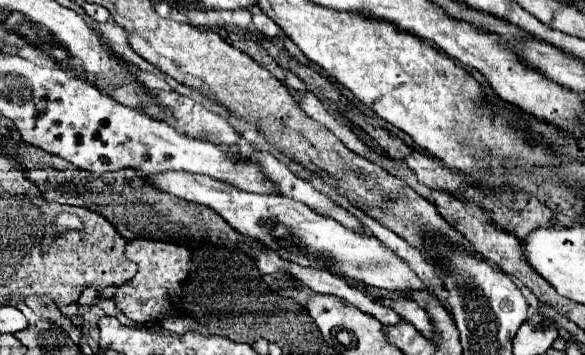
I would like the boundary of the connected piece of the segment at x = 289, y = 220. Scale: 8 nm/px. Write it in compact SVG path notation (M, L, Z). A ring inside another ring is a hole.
M158 172L158 176L146 176L146 180L150 180L154 188L160 188L160 192L212 208L234 230L238 230L244 236L250 238L254 236L262 240L264 244L274 248L282 258L290 262L328 270L328 272L342 272L350 278L358 278L370 286L392 290L392 292L426 288L426 284L408 268L408 264L400 260L392 250L388 250L378 238L342 228L342 224L338 224L336 220L316 214L312 208L308 208L302 202L278 194L242 192L232 184L226 184L224 180L214 180L212 176L188 174L188 172ZM278 224L284 224L290 230L290 236L276 238L272 232L276 230Z

